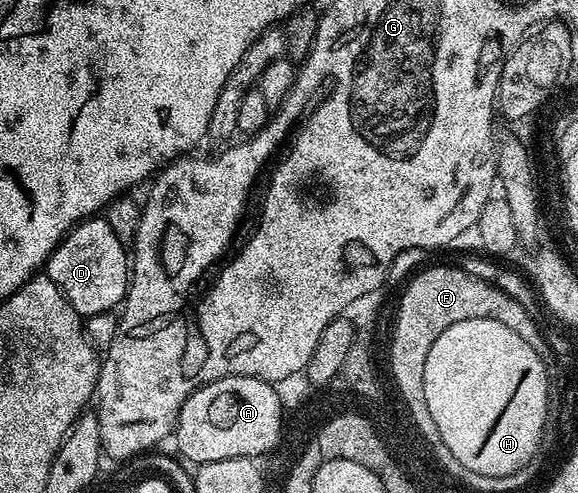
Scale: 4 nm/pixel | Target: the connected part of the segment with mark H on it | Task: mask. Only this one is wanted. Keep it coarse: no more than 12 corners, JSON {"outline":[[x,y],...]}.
{"outline":[[452,323],[424,363],[449,456],[520,471],[549,403],[540,355],[504,323]]}

